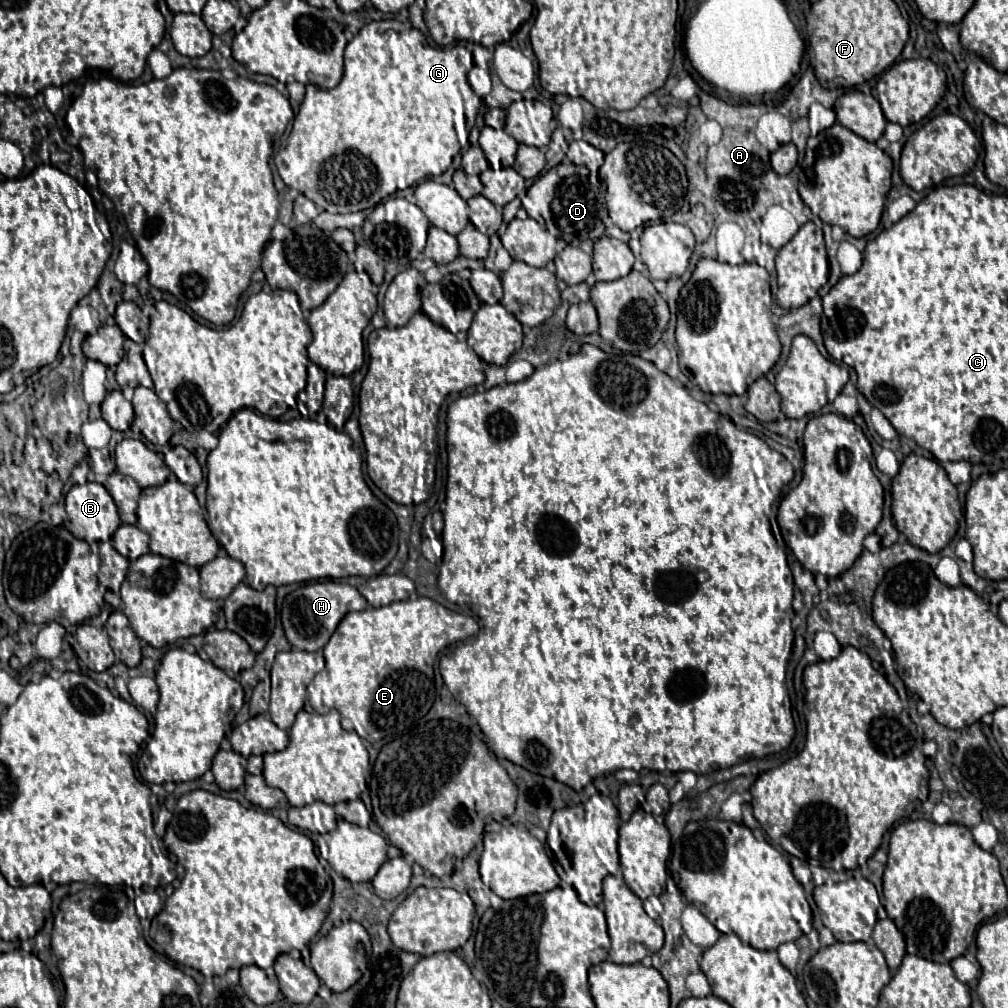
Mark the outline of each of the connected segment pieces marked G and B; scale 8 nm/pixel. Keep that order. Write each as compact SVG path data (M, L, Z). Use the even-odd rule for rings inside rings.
M380 20L380 22L370 22L366 24L346 46L344 50L344 76L340 84L332 90L312 90L312 84L306 86L306 96L300 104L300 110L294 118L292 134L286 140L284 150L280 150L274 156L274 164L278 168L280 178L288 188L294 188L308 196L318 208L326 212L338 212L338 214L348 214L348 212L358 212L366 208L374 208L382 198L394 194L400 188L408 188L428 176L438 176L448 170L452 164L452 158L469 145L469 128L467 125L474 125L481 107L481 99L474 93L468 83L467 74L473 67L472 53L462 45L455 45L452 50L434 48L426 42L424 34L416 28L408 28L404 22L398 20Z
M98 482L76 484L66 494L70 532L86 542L108 542L120 526L118 510L108 490Z

